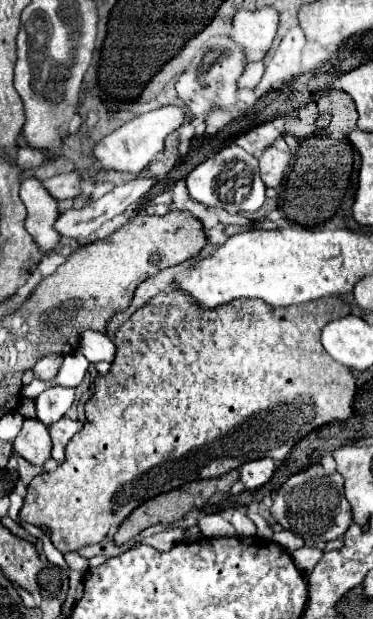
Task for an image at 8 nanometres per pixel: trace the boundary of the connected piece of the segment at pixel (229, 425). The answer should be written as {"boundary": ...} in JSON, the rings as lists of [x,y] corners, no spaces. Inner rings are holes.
{"boundary":[[[173,288],[169,292],[157,294],[147,306],[139,308],[125,324],[119,326],[115,334],[115,344],[117,344],[117,356],[111,364],[111,370],[103,376],[95,378],[95,392],[91,400],[85,404],[85,416],[87,422],[83,424],[83,430],[73,436],[73,440],[65,446],[65,462],[59,464],[55,470],[39,474],[37,478],[31,480],[27,486],[27,496],[23,502],[23,508],[19,512],[19,520],[33,524],[37,528],[45,528],[49,532],[49,540],[53,546],[67,554],[75,552],[83,546],[99,544],[111,530],[115,530],[137,506],[147,502],[149,498],[175,490],[187,482],[195,480],[205,480],[205,478],[215,478],[223,476],[229,470],[239,468],[241,464],[255,460],[255,458],[271,458],[275,462],[285,460],[285,456],[291,452],[291,448],[307,436],[311,430],[329,424],[333,420],[347,420],[353,414],[353,396],[355,396],[355,378],[349,368],[343,364],[337,364],[321,346],[321,330],[327,322],[335,318],[343,318],[349,314],[349,306],[339,298],[339,296],[329,296],[321,298],[315,302],[307,304],[297,304],[297,306],[287,306],[287,308],[271,308],[263,300],[257,298],[245,298],[245,300],[231,300],[225,304],[225,308],[197,308],[181,288]]]}

